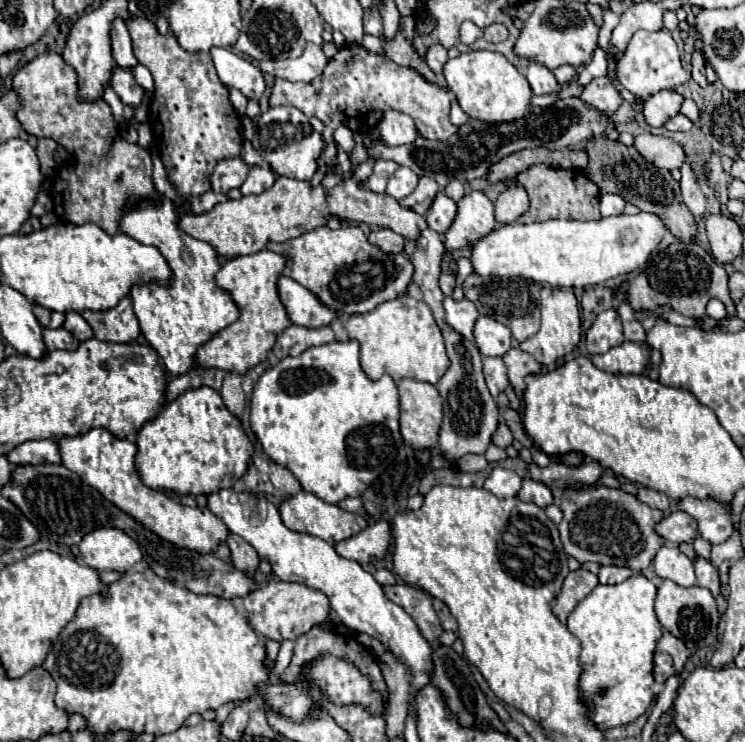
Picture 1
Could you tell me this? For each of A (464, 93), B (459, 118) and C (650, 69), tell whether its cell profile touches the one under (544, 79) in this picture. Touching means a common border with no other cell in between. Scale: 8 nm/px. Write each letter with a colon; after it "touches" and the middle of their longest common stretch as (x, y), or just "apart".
A: touches (528, 83)
B: apart
C: apart

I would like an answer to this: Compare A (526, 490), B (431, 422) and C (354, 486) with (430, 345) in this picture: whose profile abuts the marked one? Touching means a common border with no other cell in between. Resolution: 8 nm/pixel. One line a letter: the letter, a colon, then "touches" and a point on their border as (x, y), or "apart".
A: apart
B: touches (417, 380)
C: touches (362, 368)

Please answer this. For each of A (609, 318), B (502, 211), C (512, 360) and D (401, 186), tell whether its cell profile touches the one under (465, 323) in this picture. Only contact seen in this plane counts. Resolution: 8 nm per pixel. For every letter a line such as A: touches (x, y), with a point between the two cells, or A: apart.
A: apart
B: apart
C: apart
D: apart

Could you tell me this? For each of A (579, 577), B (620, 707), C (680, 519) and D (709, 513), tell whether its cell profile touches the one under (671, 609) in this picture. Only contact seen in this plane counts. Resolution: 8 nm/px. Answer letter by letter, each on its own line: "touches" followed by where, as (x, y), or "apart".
A: apart
B: touches (654, 610)
C: apart
D: apart

